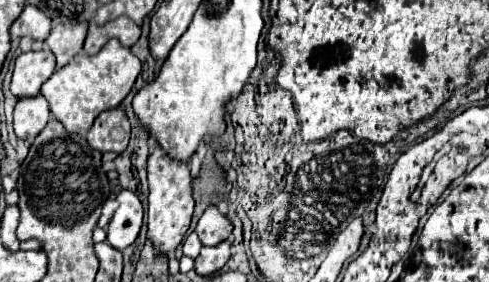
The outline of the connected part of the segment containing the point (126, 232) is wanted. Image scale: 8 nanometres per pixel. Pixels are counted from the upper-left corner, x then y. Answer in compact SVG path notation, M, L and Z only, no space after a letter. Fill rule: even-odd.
M125 189L117 195L117 201L119 201L119 209L115 211L115 215L107 227L107 241L115 249L123 251L125 247L135 243L135 239L141 231L143 207L141 207L139 197Z

